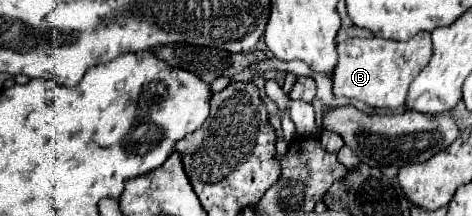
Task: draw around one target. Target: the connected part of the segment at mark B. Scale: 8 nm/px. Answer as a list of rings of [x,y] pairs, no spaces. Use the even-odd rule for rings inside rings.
[[[421,31],[409,41],[393,39],[347,39],[337,45],[339,63],[333,71],[333,91],[349,99],[365,101],[375,109],[397,109],[405,105],[409,85],[433,55],[431,33]]]

